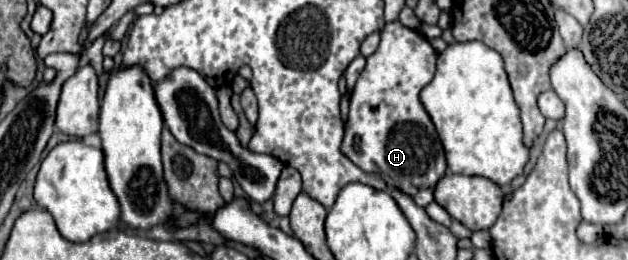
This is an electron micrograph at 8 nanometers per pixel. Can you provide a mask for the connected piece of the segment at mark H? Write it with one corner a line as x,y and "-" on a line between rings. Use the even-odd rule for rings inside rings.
399,19
385,25
381,33
381,43
373,55
367,57
367,65
361,71
355,89
349,99
349,115
345,123
345,137
341,143
341,151
365,173
379,173
389,189
399,189
405,195
415,195
423,187
435,187
437,181
445,175
447,163
443,145
437,137
431,117
419,101
421,89
433,79
437,63
437,51
431,47
429,39
419,31
405,27
-
359,137
361,151
353,149
353,139

